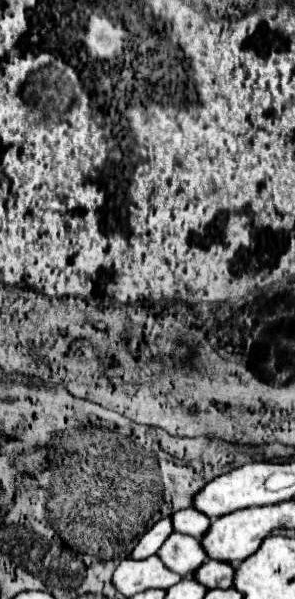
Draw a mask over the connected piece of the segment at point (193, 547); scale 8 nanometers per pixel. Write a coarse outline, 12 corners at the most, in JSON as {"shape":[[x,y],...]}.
{"shape":[[170,535],[158,551],[166,567],[182,577],[208,559],[200,541]]}

